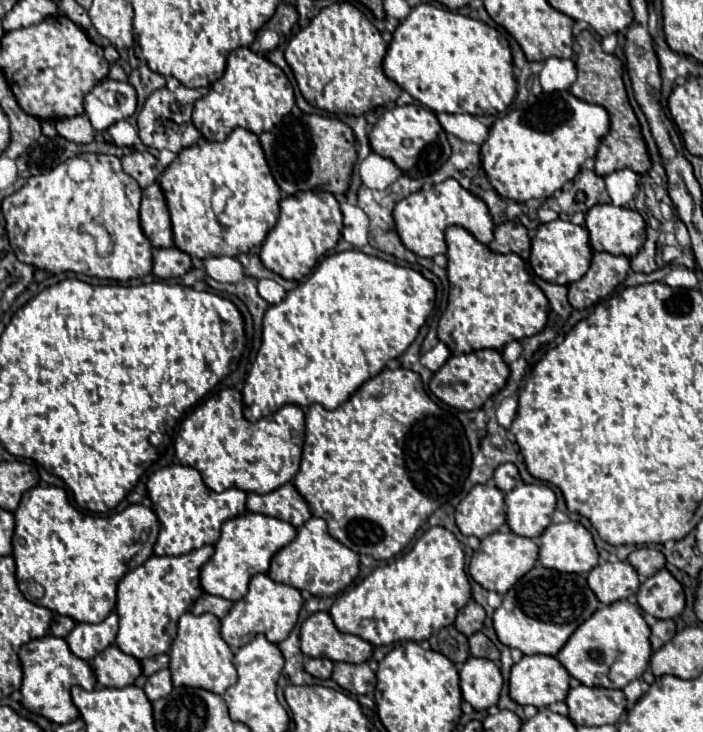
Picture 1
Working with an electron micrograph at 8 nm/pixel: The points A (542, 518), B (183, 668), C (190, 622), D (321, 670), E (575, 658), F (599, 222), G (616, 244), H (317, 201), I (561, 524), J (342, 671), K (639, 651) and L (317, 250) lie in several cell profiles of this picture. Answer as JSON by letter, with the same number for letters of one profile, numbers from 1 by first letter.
{"A":1,"B":2,"C":2,"D":3,"E":4,"F":5,"G":5,"H":6,"I":7,"J":8,"K":4,"L":6}

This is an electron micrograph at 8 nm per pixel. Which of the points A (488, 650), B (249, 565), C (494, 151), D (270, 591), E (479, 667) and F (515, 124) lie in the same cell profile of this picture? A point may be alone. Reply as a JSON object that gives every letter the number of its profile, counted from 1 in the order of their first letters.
{"A":1,"B":2,"C":3,"D":4,"E":5,"F":3}

